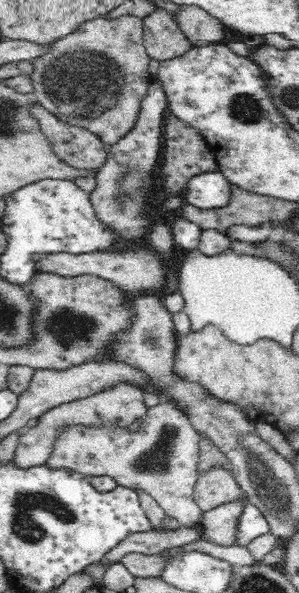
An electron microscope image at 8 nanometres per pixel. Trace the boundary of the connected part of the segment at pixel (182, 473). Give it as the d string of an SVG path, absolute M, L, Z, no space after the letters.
M167 402L158 404L146 416L140 431L112 430L111 428L84 428L72 426L68 428L56 442L54 454L49 459L55 468L72 468L91 479L100 479L102 476L114 478L120 486L136 488L140 486L148 492L156 503L165 510L166 515L173 516L178 524L187 528L195 528L202 521L203 510L192 501L194 486L203 462L204 444L203 436L187 421L174 405Z

